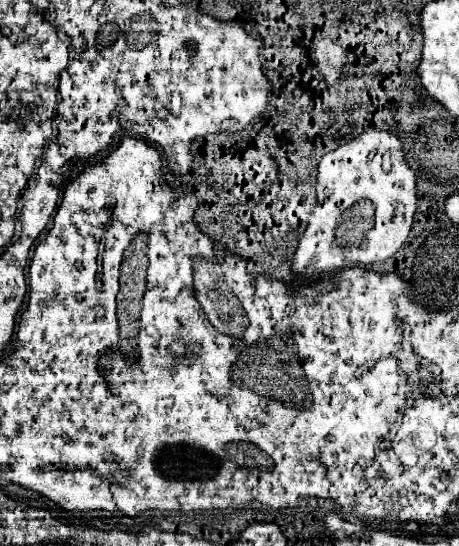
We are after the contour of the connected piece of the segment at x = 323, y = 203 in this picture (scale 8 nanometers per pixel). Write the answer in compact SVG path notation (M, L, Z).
M368 129L356 139L326 153L318 165L316 193L318 205L312 211L310 223L298 243L292 261L292 273L312 277L324 271L336 271L344 267L370 267L388 261L406 243L416 213L416 179L414 171L404 159L402 143L396 135L388 131Z

